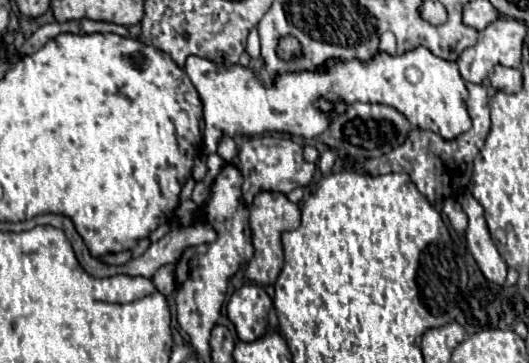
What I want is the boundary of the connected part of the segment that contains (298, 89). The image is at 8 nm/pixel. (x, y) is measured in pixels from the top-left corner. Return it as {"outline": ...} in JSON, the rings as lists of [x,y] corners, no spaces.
{"outline":[[[417,48],[401,56],[379,52],[369,62],[351,60],[341,64],[329,60],[323,72],[281,74],[269,88],[259,82],[253,70],[239,64],[225,68],[213,64],[211,60],[189,56],[185,62],[185,72],[189,74],[203,102],[205,154],[217,150],[217,140],[221,136],[289,132],[307,140],[317,138],[329,126],[329,116],[313,108],[313,102],[319,96],[329,100],[345,100],[347,104],[359,100],[393,106],[405,114],[411,126],[431,132],[435,130],[445,140],[453,140],[471,128],[471,118],[467,112],[467,88],[457,64],[433,56],[427,48]]]}

